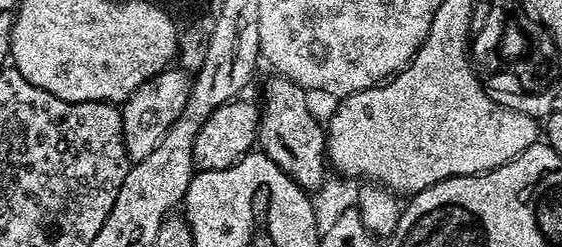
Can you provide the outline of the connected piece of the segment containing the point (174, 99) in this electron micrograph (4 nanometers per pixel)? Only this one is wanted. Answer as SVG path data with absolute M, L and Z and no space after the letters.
M182 70L160 72L154 80L149 80L138 88L122 105L123 148L127 152L128 161L149 158L149 154L153 154L153 150L161 146L161 138L169 134L173 122L177 122L177 118L182 116L192 85L188 73Z

